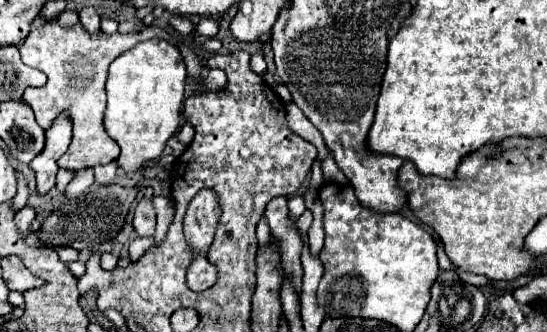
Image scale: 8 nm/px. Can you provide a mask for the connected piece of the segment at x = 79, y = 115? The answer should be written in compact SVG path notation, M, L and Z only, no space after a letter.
M58 19L34 23L28 39L20 45L20 53L22 53L24 65L36 67L48 75L48 83L38 89L34 89L34 87L26 89L24 103L28 103L32 107L36 121L42 129L48 129L60 111L70 111L72 121L74 121L74 137L72 137L68 151L58 159L60 167L80 171L80 169L110 163L118 157L120 147L116 143L112 143L112 139L108 137L108 133L104 131L104 125L102 125L104 107L106 107L104 85L106 85L108 65L118 55L122 55L124 51L134 47L136 43L140 43L144 39L152 39L152 37L160 37L160 39L166 39L168 43L176 45L184 57L188 77L192 77L194 81L200 81L200 73L206 67L202 61L202 55L160 27L144 27L138 33L106 35L104 31L98 31L92 35L82 27L80 21L70 29L60 27Z

